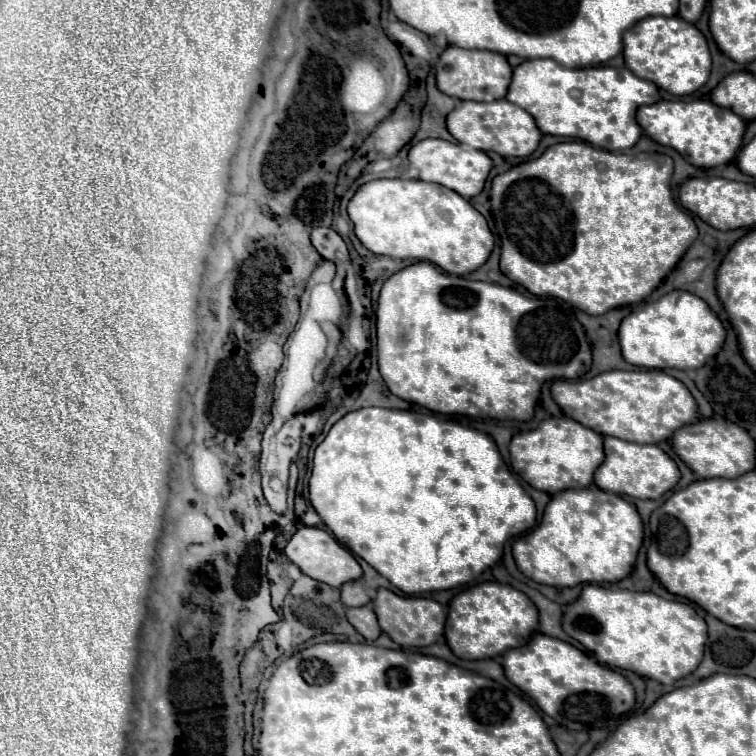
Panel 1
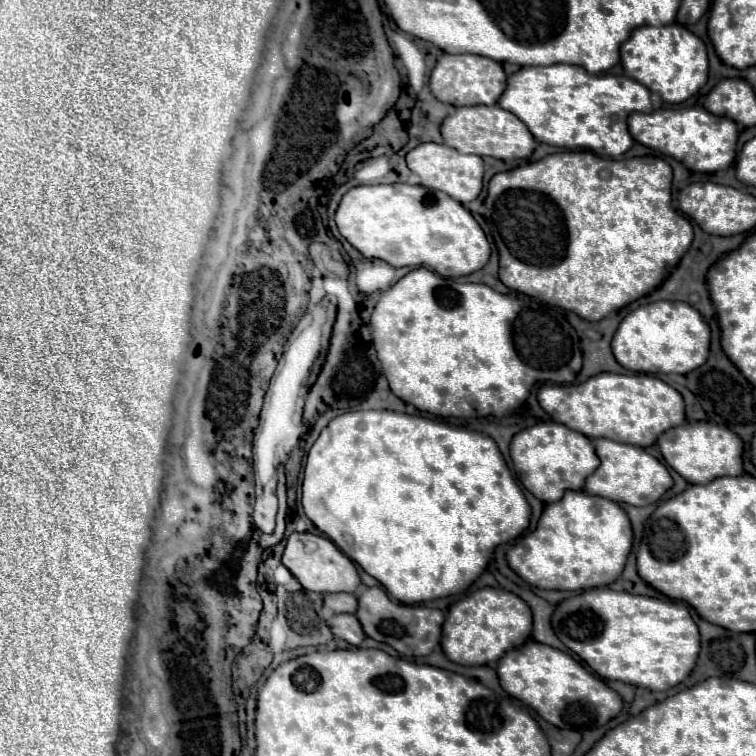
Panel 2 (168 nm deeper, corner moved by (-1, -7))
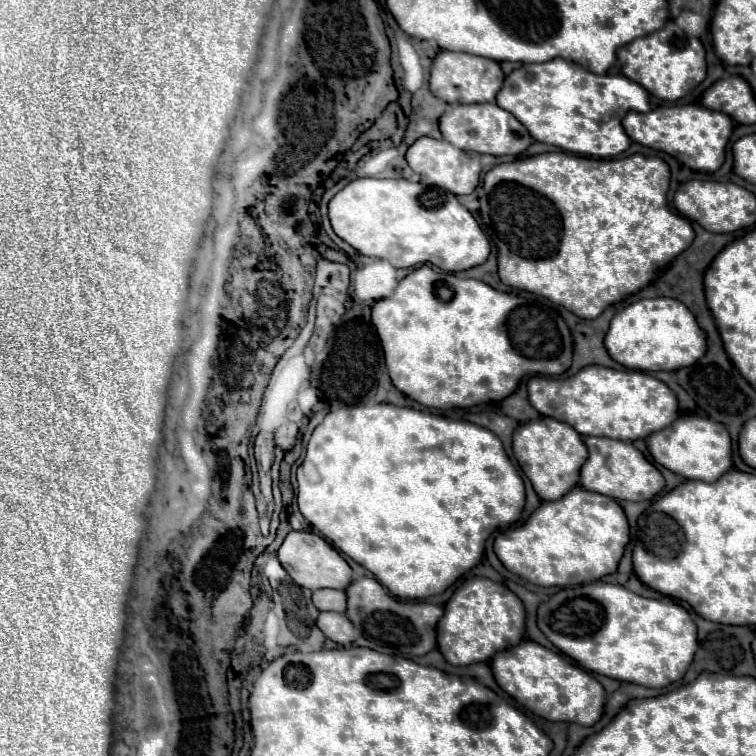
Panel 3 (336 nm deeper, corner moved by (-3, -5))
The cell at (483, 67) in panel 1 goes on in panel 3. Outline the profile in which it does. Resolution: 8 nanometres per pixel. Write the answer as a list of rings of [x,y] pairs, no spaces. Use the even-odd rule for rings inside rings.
[[[440,51],[430,71],[430,91],[446,103],[494,103],[496,93],[504,83],[504,73],[494,59],[476,57],[470,53]]]

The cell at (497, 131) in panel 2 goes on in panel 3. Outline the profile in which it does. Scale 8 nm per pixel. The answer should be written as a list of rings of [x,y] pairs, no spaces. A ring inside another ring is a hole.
[[[476,103],[476,105],[454,105],[448,113],[440,117],[442,137],[458,149],[490,153],[490,155],[520,155],[532,145],[532,135],[528,129],[508,111],[496,103]]]

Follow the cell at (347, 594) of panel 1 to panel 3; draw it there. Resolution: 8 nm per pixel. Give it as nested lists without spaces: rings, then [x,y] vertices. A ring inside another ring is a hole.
[[[318,589],[318,591],[314,591],[312,601],[320,611],[344,613],[348,597],[344,595],[344,591],[338,591],[338,589]]]

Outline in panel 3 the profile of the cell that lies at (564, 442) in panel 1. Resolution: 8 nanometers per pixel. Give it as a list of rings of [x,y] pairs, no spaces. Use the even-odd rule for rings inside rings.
[[[542,417],[538,421],[530,421],[520,425],[514,431],[514,457],[522,467],[524,475],[532,481],[534,491],[542,501],[560,499],[580,481],[580,467],[588,459],[588,449],[580,433],[568,423],[560,423],[552,417]]]

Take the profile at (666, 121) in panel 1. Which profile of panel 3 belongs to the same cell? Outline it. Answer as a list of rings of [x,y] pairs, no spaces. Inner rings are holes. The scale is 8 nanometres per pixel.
[[[701,104],[663,105],[650,113],[628,113],[622,121],[628,137],[640,145],[664,151],[694,171],[718,171],[726,159],[726,145],[732,135],[732,119],[720,111],[708,111]]]

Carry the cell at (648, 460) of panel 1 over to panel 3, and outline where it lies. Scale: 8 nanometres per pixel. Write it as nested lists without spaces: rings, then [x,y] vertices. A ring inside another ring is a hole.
[[[584,437],[584,443],[588,447],[588,461],[580,469],[584,489],[626,501],[648,501],[664,489],[662,473],[632,443],[608,437]]]

